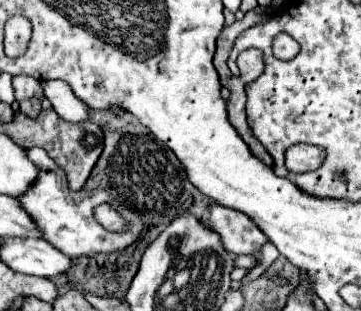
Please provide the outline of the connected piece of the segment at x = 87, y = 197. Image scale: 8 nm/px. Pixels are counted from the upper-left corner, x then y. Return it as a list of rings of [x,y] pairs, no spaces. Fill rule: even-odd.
[[[31,148],[25,152],[27,152],[27,158],[31,158],[35,166],[39,166],[39,182],[35,182],[35,186],[31,186],[31,190],[27,190],[23,198],[17,198],[17,202],[27,210],[27,214],[31,214],[31,218],[35,218],[35,222],[39,222],[39,230],[43,230],[43,238],[51,242],[51,246],[55,246],[59,252],[67,254],[69,258],[93,256],[99,252],[115,252],[129,246],[141,234],[143,226],[139,216],[125,208],[117,208],[119,214],[127,220],[129,228],[125,232],[111,232],[99,226],[99,222],[95,222],[93,208],[105,202],[113,204],[111,194],[107,194],[105,190],[73,192],[67,188],[65,172],[43,152],[43,148]]]

